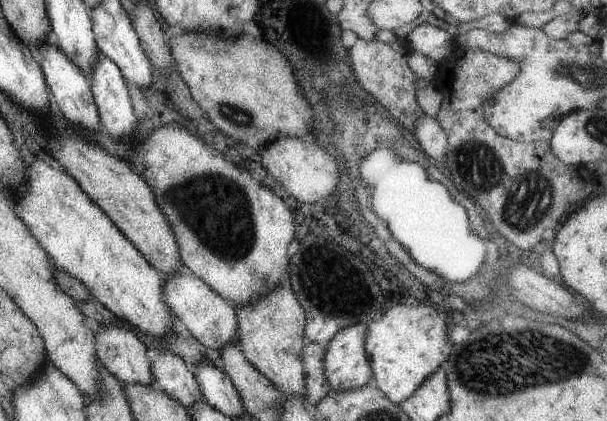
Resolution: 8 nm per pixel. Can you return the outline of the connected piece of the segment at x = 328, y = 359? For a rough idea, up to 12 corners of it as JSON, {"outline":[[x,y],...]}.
{"outline":[[366,324],[341,328],[325,345],[330,391],[365,385],[372,371]]}

